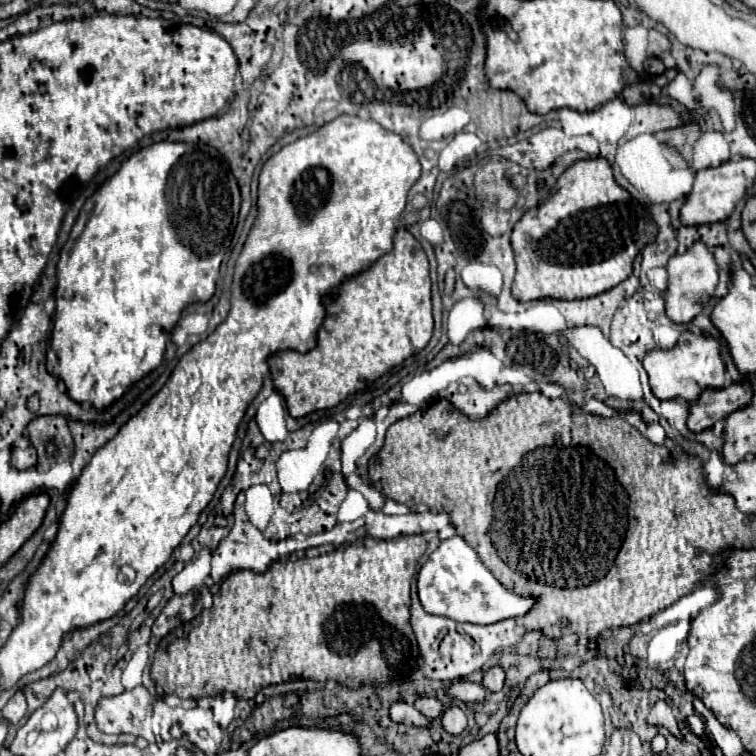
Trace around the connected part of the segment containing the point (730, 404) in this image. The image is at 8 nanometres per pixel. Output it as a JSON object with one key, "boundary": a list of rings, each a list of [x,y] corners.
{"boundary":[[[740,382],[740,384],[732,384],[728,388],[722,388],[722,390],[704,390],[696,402],[696,406],[690,408],[690,416],[688,416],[688,428],[692,432],[702,432],[704,428],[712,428],[718,420],[724,420],[728,418],[732,412],[740,410],[740,408],[746,408],[752,400],[752,386],[750,382]]]}

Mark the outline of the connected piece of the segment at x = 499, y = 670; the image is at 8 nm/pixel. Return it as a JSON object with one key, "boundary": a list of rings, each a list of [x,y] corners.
{"boundary":[[[494,666],[488,672],[484,672],[484,688],[490,692],[498,692],[502,690],[504,684],[504,668],[502,666]]]}

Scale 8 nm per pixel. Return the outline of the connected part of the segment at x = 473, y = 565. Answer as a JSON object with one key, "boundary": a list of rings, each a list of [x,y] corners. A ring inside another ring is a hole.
{"boundary":[[[451,522],[439,532],[424,533],[427,546],[428,538],[432,534],[438,536],[440,544],[428,556],[428,560],[424,562],[424,566],[418,572],[418,596],[428,614],[446,616],[446,618],[452,618],[458,622],[494,624],[494,622],[500,622],[506,618],[520,618],[532,608],[534,598],[516,596],[514,592],[504,588],[492,576],[492,572],[480,562],[478,554],[464,542],[464,538],[455,536],[458,534]]]}

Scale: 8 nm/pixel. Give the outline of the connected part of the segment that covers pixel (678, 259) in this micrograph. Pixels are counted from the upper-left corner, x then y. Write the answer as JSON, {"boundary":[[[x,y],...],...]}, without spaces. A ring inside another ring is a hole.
{"boundary":[[[696,242],[684,254],[674,254],[668,260],[666,270],[668,270],[668,290],[664,292],[666,314],[676,324],[688,324],[692,318],[696,318],[702,312],[702,308],[714,296],[714,288],[718,284],[716,260],[714,260],[712,252],[708,252],[708,248],[704,244]]]}

